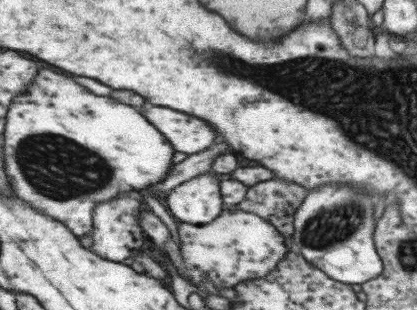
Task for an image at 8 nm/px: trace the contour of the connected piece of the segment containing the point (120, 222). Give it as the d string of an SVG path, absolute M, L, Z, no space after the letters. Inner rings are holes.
M126 193L124 197L104 201L97 206L94 216L93 244L92 250L98 255L116 262L124 261L128 257L133 258L138 253L142 253L142 247L146 243L148 236L144 233L140 225L143 201L132 197L132 193Z

